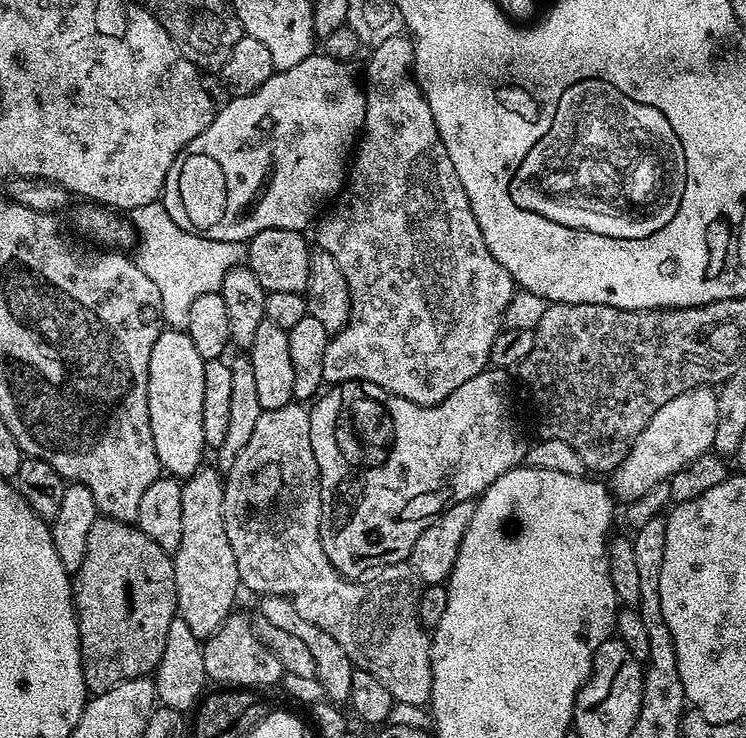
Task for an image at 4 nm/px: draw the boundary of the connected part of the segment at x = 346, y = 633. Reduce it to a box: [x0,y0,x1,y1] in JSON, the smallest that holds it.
[224,402,432,705]

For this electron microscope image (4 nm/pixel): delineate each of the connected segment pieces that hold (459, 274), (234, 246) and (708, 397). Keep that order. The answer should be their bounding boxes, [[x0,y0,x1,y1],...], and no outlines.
[[319,34,514,404],[130,203,246,330],[610,387,720,501]]

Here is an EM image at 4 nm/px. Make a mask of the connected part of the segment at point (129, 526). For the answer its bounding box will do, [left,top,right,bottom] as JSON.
[72,515,177,696]

